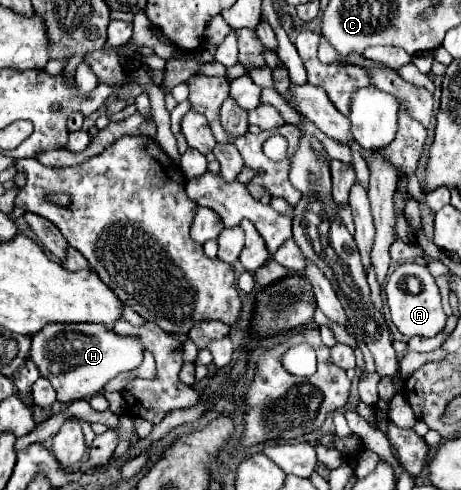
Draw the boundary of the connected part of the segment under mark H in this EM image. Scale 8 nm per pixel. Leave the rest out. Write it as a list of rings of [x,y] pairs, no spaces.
[[[48,324],[32,336],[30,354],[40,374],[56,388],[58,402],[70,404],[102,392],[104,384],[120,372],[138,368],[142,350],[144,348],[136,338],[122,338],[102,324]]]

